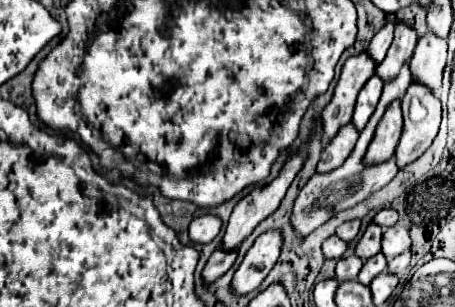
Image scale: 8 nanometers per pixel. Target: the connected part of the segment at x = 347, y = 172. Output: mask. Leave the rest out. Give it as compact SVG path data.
M406 63L406 65L404 65L404 71L400 71L400 75L398 75L392 83L386 83L386 85L384 85L380 103L378 103L378 107L376 107L372 119L366 123L364 131L360 133L358 143L356 143L352 155L346 159L344 167L340 167L340 169L336 169L336 171L332 171L332 173L328 173L328 175L316 173L316 175L312 175L310 181L302 187L302 191L298 193L298 197L296 197L296 201L294 201L294 209L292 209L292 215L290 215L290 223L292 223L292 227L294 227L296 237L306 237L306 235L310 235L314 229L318 229L320 225L324 225L332 215L336 215L336 213L340 213L340 211L344 211L344 209L350 209L350 207L354 207L354 205L358 205L360 201L364 201L364 199L368 199L372 193L380 191L384 185L388 185L388 183L396 177L398 167L396 167L396 161L394 161L394 159L390 159L388 163L376 165L376 167L364 167L364 165L362 165L362 157L364 157L366 147L368 147L370 141L372 141L372 135L374 135L374 131L376 131L376 125L380 123L380 119L382 119L386 107L388 107L392 101L404 97L406 89L410 87L410 81L412 81L412 79L410 79L410 75L408 75L408 63Z

